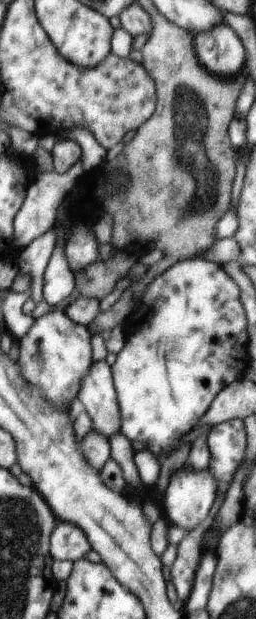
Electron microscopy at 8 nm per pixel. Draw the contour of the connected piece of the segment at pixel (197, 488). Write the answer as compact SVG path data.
M176 471L164 493L162 511L170 525L192 531L206 519L214 503L214 481L208 471Z

